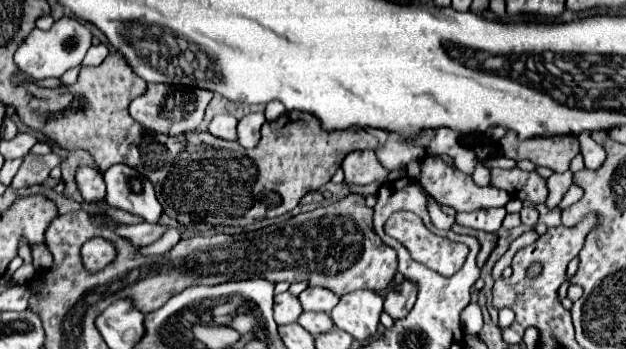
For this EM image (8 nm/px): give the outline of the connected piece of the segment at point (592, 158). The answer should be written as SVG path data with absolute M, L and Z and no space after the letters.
M582 133L582 135L578 137L578 141L580 141L580 147L582 147L584 167L586 167L586 169L598 169L598 167L604 163L604 159L606 159L604 149L602 149L598 143L594 143L588 133Z

